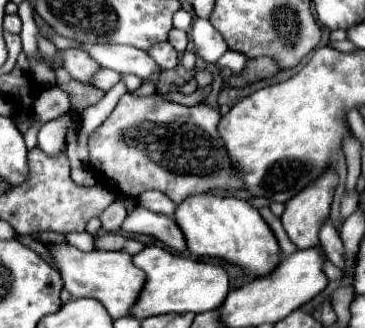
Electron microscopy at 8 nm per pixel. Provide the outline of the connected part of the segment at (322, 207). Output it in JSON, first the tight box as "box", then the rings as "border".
{"box":[281,166,337,250],"border":[[[331,166],[323,172],[323,176],[319,176],[319,180],[315,180],[315,184],[309,184],[303,192],[297,192],[291,200],[287,200],[281,222],[297,248],[305,250],[319,245],[319,224],[323,224],[329,216],[337,182],[337,170]]]}

